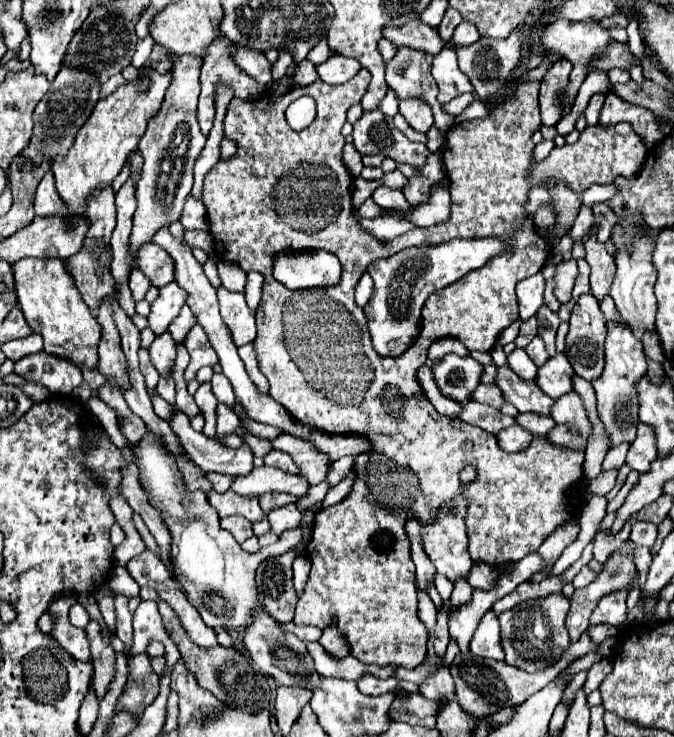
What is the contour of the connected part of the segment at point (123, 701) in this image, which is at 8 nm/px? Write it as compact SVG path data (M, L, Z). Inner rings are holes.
M137 654L129 658L129 676L125 690L115 704L117 712L137 712L141 714L159 694L159 676L149 668L149 656Z

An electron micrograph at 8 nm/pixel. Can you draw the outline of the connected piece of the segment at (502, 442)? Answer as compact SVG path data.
M513 424L497 434L497 442L505 452L519 452L519 450L524 450L529 446L531 437L528 431Z

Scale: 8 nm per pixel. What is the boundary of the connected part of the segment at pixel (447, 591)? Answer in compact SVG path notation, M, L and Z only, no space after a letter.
M437 574L435 586L437 586L437 592L441 594L441 598L449 598L449 596L451 596L453 582L449 582L449 578L443 578L443 574Z

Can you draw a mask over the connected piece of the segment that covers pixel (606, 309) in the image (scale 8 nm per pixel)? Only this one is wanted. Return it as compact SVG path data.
M607 296L607 298L601 302L601 310L603 310L603 314L605 314L605 318L607 318L607 320L623 322L623 326L629 326L629 324L621 318L621 314L617 314L617 306L615 306L613 298L609 298L609 296Z

